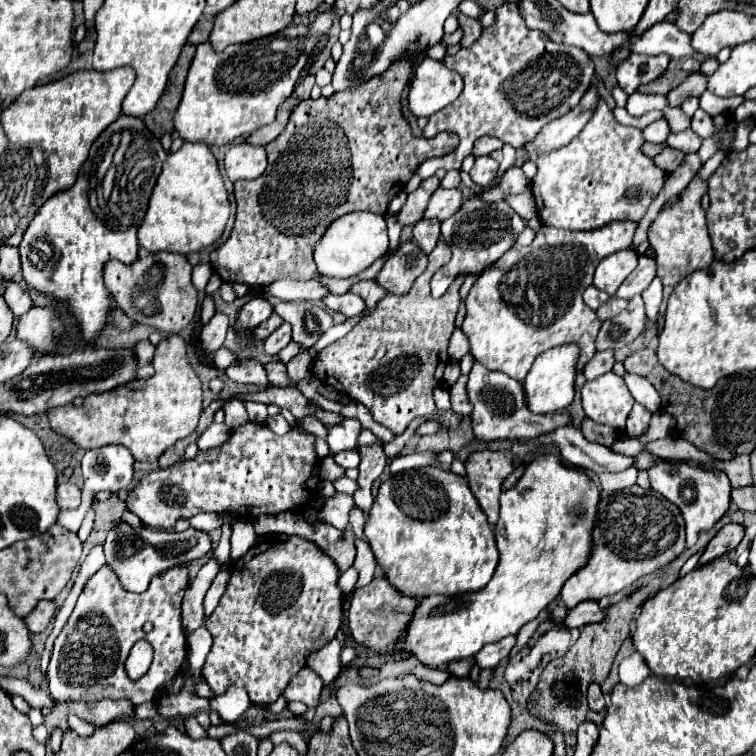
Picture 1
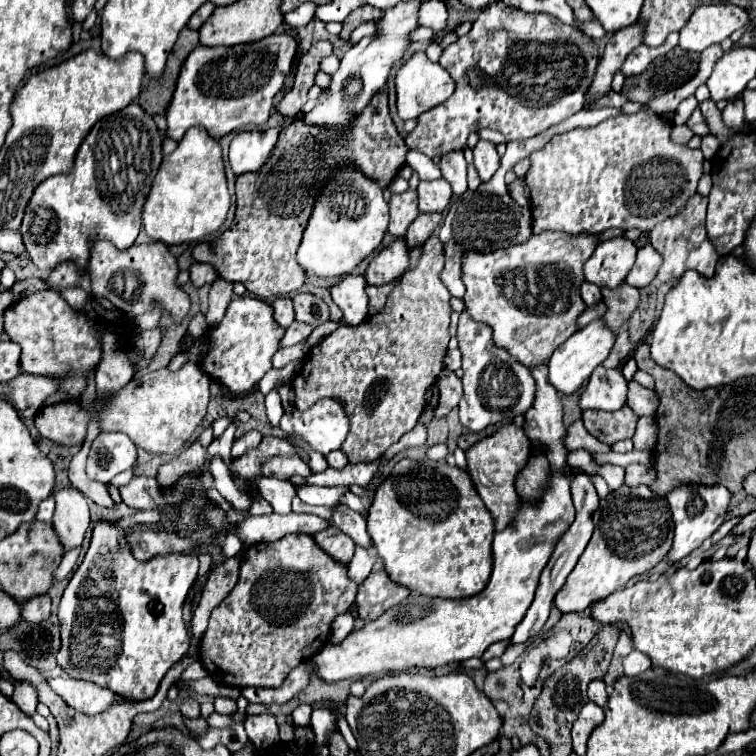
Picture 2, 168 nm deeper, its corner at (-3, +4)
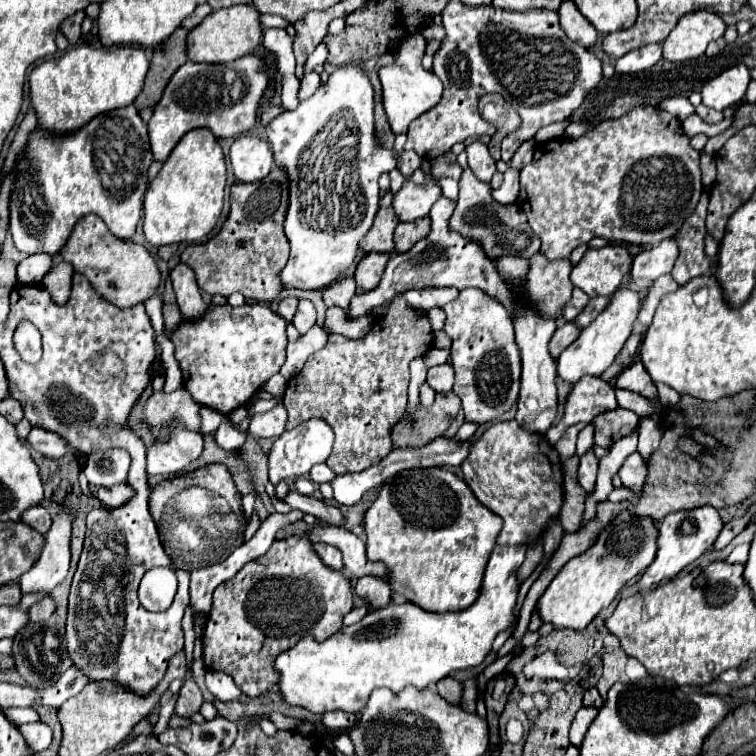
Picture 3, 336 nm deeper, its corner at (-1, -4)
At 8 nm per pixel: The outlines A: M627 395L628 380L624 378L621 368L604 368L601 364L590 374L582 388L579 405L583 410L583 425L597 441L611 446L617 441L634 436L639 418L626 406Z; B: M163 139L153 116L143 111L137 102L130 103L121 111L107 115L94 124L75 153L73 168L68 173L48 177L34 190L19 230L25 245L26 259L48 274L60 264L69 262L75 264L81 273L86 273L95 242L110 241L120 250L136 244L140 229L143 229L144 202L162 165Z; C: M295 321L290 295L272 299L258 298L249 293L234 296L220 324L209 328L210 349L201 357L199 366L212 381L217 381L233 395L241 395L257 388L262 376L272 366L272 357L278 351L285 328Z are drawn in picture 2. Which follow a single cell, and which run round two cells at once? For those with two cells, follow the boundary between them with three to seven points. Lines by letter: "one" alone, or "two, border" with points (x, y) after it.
A: two, border (625, 406), (612, 411), (583, 410)
B: one
C: two, border (271, 301), (272, 318), (284, 328)

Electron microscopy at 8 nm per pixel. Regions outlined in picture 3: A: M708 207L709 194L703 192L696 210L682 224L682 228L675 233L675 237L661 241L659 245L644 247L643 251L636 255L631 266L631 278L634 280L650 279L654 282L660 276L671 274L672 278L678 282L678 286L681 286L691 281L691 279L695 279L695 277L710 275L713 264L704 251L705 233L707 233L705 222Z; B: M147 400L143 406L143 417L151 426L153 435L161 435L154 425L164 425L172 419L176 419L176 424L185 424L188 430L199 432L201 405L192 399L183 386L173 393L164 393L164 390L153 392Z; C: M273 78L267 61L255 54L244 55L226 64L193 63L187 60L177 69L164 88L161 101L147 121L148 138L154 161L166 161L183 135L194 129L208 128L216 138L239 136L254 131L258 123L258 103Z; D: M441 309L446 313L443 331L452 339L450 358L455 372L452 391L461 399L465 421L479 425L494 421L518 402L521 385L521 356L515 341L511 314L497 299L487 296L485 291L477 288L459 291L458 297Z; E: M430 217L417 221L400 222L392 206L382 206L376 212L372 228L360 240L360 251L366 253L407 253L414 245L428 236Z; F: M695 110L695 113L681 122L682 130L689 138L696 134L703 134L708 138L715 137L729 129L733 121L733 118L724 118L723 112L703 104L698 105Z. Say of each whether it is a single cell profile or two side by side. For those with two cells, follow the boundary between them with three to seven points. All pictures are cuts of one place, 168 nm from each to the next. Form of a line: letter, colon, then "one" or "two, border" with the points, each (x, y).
A: two, border (675, 237), (678, 254), (670, 271), (671, 273)
B: one
C: one
D: one
E: two, border (401, 222), (395, 227), (392, 235), (395, 251)
F: two, border (695, 113), (710, 123), (718, 122), (725, 118)

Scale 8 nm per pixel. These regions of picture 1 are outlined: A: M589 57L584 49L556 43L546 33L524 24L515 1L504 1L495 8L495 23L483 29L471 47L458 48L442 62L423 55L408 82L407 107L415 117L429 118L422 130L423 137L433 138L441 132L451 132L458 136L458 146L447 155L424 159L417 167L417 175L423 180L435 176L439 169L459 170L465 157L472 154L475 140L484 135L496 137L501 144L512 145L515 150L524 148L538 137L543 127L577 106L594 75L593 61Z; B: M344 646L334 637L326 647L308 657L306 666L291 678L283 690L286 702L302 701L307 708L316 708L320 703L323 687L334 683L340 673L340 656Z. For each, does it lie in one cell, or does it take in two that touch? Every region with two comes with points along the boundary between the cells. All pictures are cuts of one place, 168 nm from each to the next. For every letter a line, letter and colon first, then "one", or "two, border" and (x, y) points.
A: two, border (441, 62), (461, 78), (462, 89), (454, 100), (428, 117)
B: two, border (305, 666), (308, 666), (321, 679), (324, 686)

